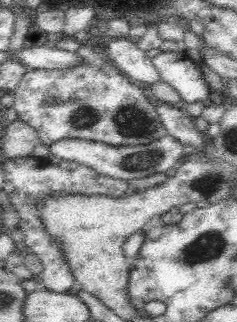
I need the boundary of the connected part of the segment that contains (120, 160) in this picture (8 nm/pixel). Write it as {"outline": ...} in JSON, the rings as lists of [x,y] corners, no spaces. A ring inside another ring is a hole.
{"outline":[[[168,134],[148,145],[116,147],[96,140],[64,138],[51,143],[47,148],[49,153],[58,155],[64,161],[84,164],[104,177],[126,182],[155,173],[166,173],[168,169],[178,167],[185,159],[183,145]]]}

